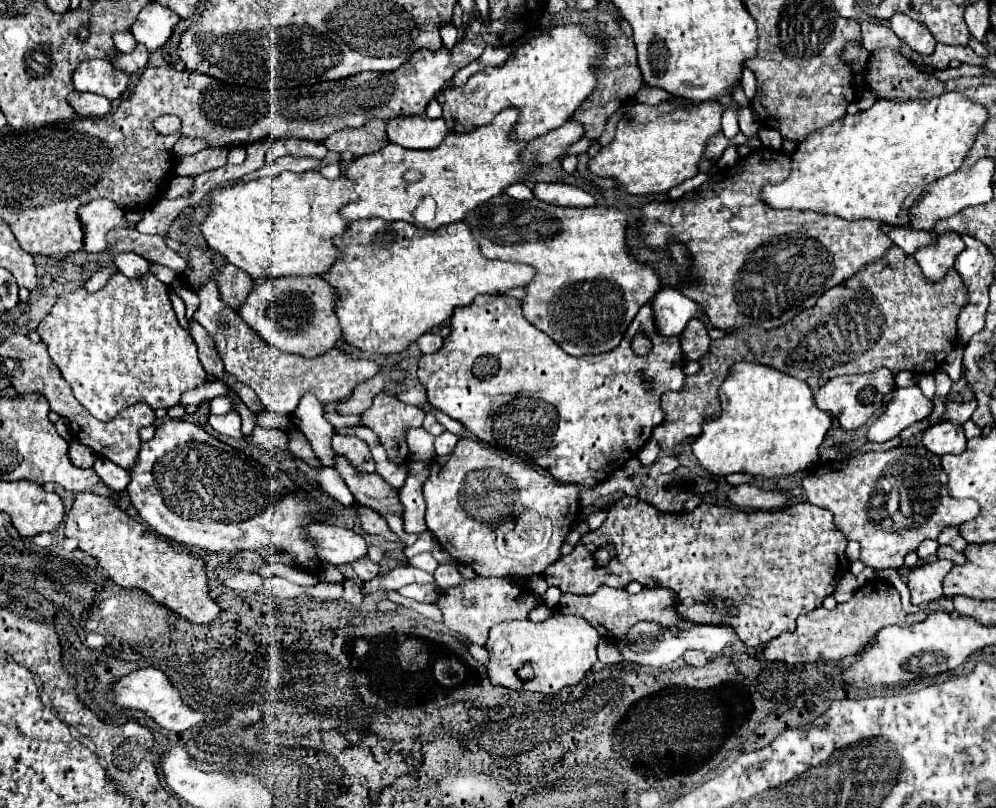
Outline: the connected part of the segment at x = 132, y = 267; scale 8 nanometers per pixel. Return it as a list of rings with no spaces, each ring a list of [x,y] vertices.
[[[121,253],[115,255],[115,265],[125,277],[139,277],[149,271],[149,263],[137,253]]]

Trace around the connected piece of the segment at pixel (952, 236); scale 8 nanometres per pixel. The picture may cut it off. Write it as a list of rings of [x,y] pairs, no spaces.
[[[941,233],[935,235],[935,245],[933,247],[923,247],[915,251],[915,259],[923,271],[923,275],[929,281],[939,281],[945,277],[947,269],[953,267],[957,255],[965,249],[965,243],[961,241],[959,233]]]

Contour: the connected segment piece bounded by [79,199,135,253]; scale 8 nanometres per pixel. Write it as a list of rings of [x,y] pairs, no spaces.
[[[93,199],[93,203],[87,203],[79,211],[81,215],[81,227],[85,227],[85,247],[87,253],[99,253],[107,247],[105,235],[113,227],[129,227],[133,229],[133,223],[127,223],[123,219],[121,207],[117,207],[109,199]]]

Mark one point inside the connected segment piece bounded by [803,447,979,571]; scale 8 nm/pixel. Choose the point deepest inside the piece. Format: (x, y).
(890, 501)

